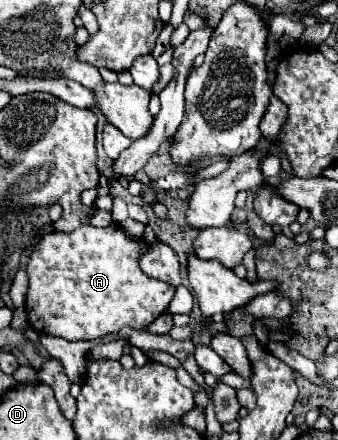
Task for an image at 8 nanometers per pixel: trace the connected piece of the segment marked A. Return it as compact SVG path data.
M111 223L103 229L81 225L73 233L51 231L43 235L39 245L31 253L31 261L27 265L29 291L25 311L29 317L29 325L39 333L49 333L67 341L101 339L105 335L119 333L123 327L133 327L139 331L145 329L155 317L165 313L169 301L175 295L175 287L165 281L147 277L141 271L137 257L143 249L145 243L141 239L131 239L129 235L125 235L119 223Z

